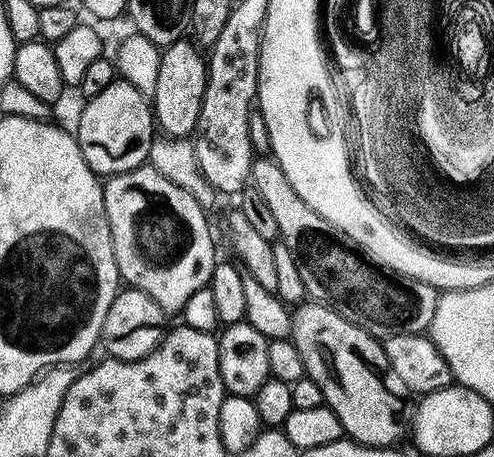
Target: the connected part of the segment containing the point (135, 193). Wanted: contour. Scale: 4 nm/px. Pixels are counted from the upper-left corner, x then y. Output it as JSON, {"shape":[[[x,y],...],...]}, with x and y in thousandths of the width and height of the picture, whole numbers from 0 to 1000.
{"shape":[[[306,363],[225,387],[211,403],[211,440],[245,615],[304,643],[332,683],[370,685],[385,652],[427,624],[441,575],[413,446]]]}

